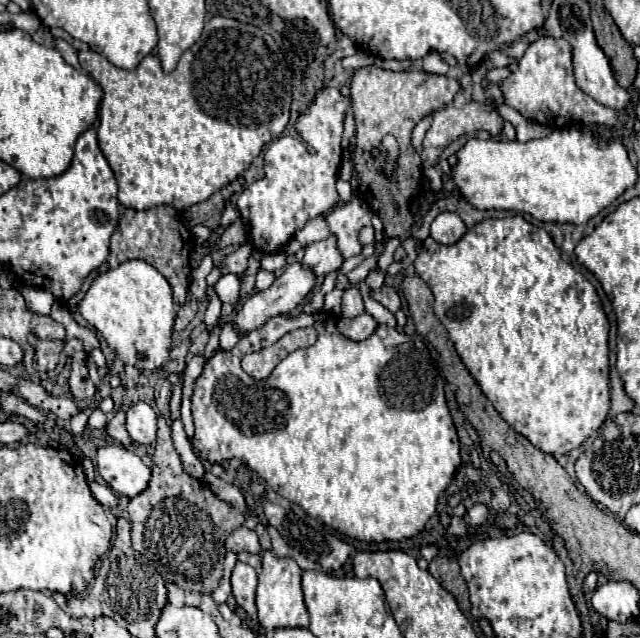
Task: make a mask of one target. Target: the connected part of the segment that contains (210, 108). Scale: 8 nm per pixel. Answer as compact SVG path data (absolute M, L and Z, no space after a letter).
M213 16L205 28L203 28L203 34L201 38L193 44L193 48L189 48L177 68L171 72L171 74L165 74L163 68L161 68L161 62L159 58L149 58L145 56L143 62L135 68L135 70L121 70L117 66L113 66L103 54L99 52L93 52L93 50L87 50L87 52L79 52L79 62L81 62L81 68L95 80L101 84L105 96L103 96L103 102L101 102L101 152L105 154L115 178L117 178L117 184L119 184L119 202L127 208L135 208L135 210L147 210L147 208L153 208L153 206L159 206L159 204L169 204L177 210L183 210L183 208L189 208L193 204L199 204L199 202L205 202L211 194L215 194L217 190L221 190L223 186L231 184L237 176L241 176L249 166L251 162L259 156L259 152L263 150L265 144L269 144L273 138L277 138L285 126L287 126L287 120L289 120L289 106L291 106L291 78L293 78L293 72L289 68L289 64L285 62L285 56L283 52L279 50L279 46L275 44L273 38L269 38L269 34L265 34L263 30L251 26L251 24L243 24L243 22L237 22L233 18L225 18L225 16Z

